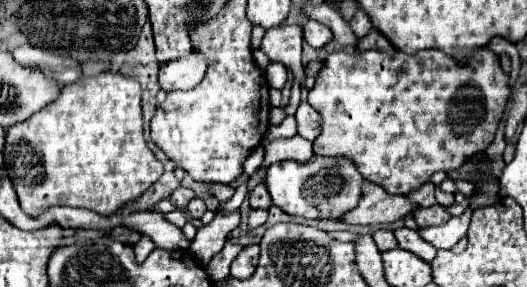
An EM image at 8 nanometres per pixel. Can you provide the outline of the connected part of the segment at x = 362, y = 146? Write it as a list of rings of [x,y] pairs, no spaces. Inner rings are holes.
[[[487,47],[471,51],[463,63],[435,49],[417,55],[399,51],[395,57],[379,51],[331,53],[317,75],[315,87],[309,91],[309,103],[323,121],[321,133],[313,141],[313,151],[317,155],[351,157],[367,181],[381,185],[389,193],[409,195],[431,181],[435,171],[459,169],[467,157],[487,149],[511,95],[507,81],[509,77],[501,69],[499,57]]]

